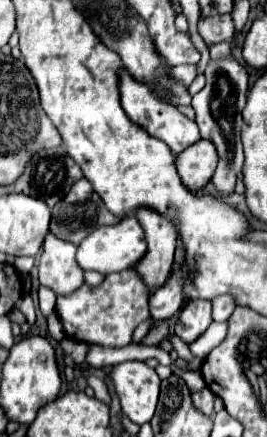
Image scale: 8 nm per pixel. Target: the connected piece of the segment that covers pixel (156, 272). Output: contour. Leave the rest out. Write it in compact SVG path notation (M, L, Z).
M138 211L136 219L144 229L148 251L132 269L144 281L146 289L156 293L172 273L178 237L174 235L174 227L170 227L160 215L154 215L154 211Z

